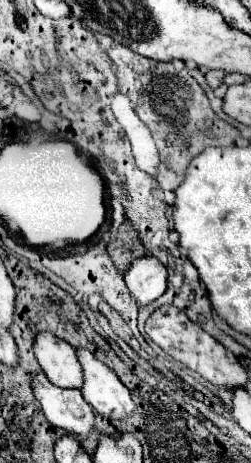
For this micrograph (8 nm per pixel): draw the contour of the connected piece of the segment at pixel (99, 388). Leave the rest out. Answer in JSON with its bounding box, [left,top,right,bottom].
[76,348,136,420]

